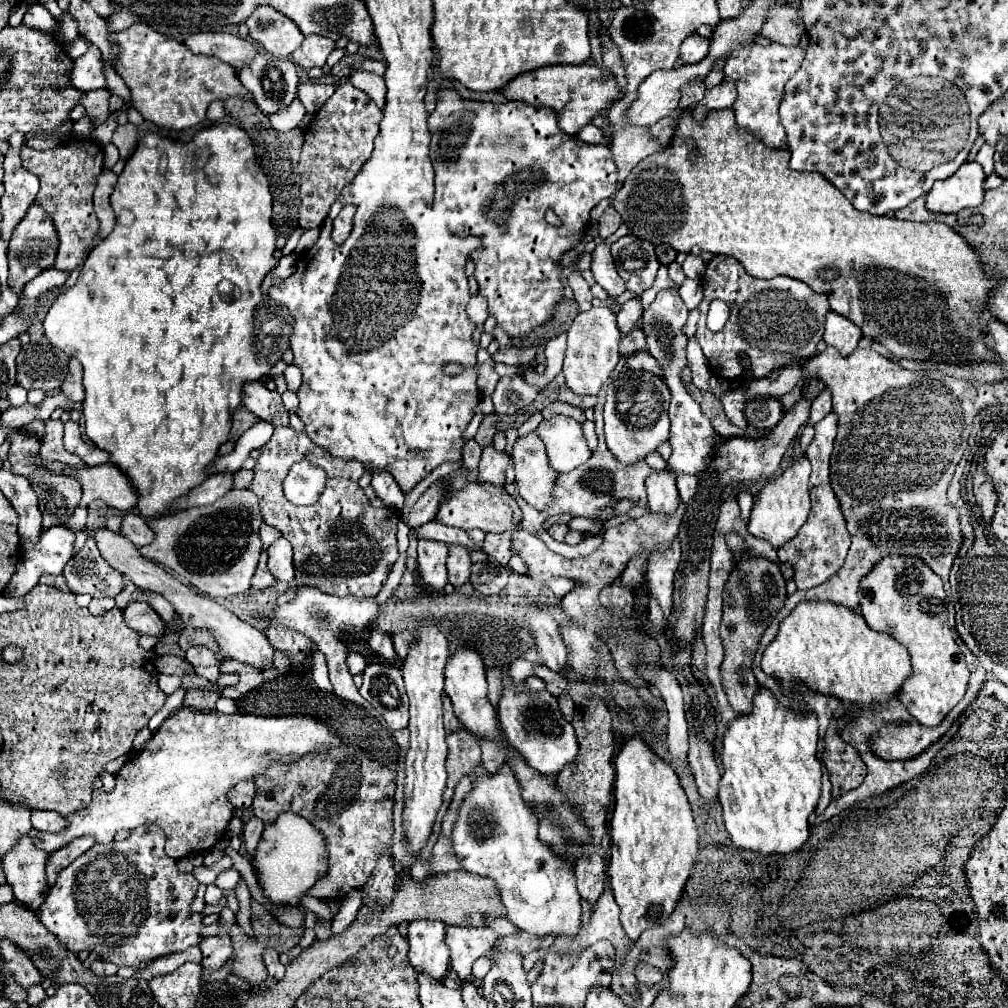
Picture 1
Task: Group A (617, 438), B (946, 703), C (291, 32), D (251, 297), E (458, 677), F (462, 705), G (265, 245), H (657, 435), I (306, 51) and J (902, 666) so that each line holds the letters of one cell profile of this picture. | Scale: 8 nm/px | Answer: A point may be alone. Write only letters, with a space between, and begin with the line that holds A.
A H
B
C
D G
E F
I
J

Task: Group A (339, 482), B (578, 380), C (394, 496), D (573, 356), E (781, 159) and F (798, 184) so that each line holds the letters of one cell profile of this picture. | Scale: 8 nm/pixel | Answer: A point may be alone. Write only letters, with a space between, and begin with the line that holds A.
A
B D
C
E F

